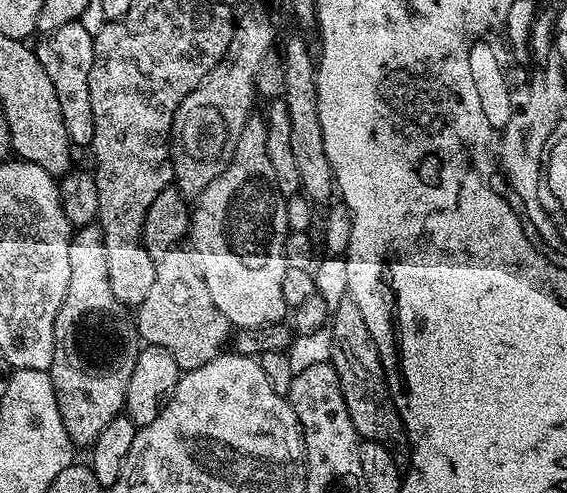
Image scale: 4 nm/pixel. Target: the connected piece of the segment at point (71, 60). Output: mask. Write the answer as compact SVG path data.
M82 20L65 23L65 27L57 27L57 31L46 34L40 45L34 46L41 67L53 79L53 87L57 91L57 103L61 103L61 119L65 119L65 131L69 135L72 146L90 146L95 132L93 131L93 99L89 99L89 71L93 71L92 30L83 26Z

